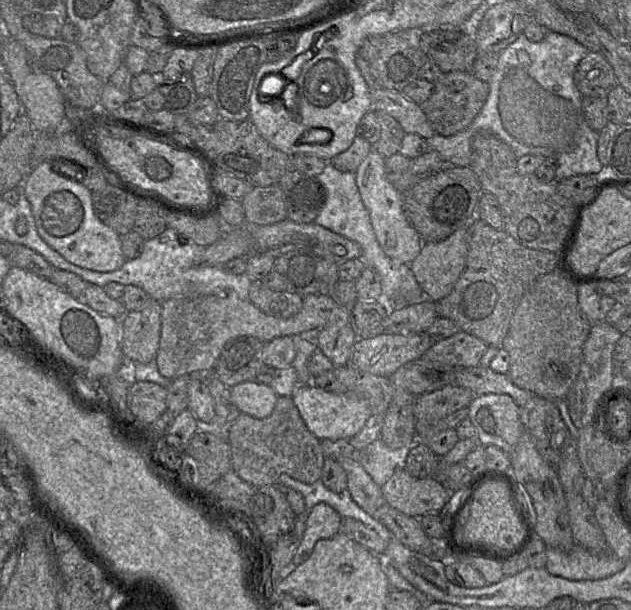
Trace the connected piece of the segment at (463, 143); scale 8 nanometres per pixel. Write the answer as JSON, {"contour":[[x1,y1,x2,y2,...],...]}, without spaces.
{"contour":[[547,32,541,42,535,43,529,41,522,33,498,54,497,69,489,81,488,98,473,122,468,128,452,136,435,134,426,139,429,150,438,152,447,165,467,167,471,162,471,138,479,131,487,131,508,144,517,158,524,155,554,158,557,166,555,181,576,175,601,174,605,170,597,155,599,132,588,126,582,107,583,96,577,90,573,80,578,64,589,53,589,49,565,35]]}

